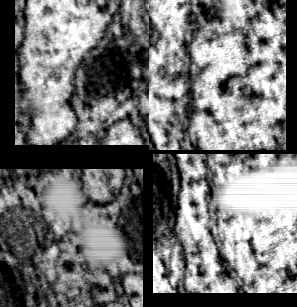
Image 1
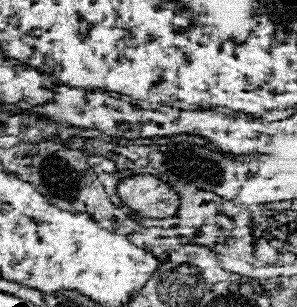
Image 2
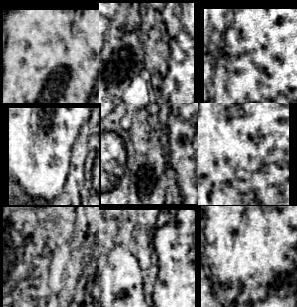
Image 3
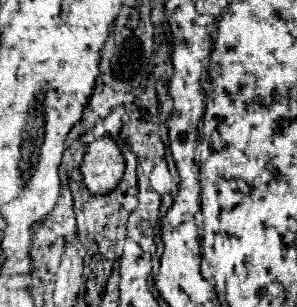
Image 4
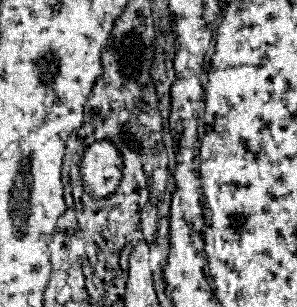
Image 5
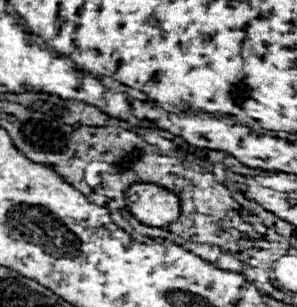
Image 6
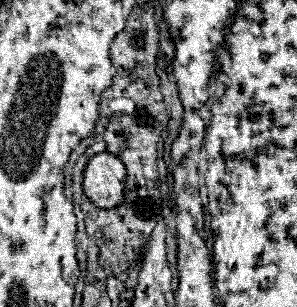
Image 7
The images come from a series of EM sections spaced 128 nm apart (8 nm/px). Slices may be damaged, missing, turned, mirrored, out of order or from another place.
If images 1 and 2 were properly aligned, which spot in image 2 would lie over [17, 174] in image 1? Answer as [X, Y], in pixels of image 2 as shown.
[123, 277]

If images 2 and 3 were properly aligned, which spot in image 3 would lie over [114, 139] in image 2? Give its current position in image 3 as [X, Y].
[160, 116]

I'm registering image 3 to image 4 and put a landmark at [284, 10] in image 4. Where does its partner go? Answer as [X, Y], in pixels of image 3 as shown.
[290, 19]

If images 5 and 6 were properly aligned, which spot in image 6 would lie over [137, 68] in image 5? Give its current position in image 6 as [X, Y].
[64, 138]

